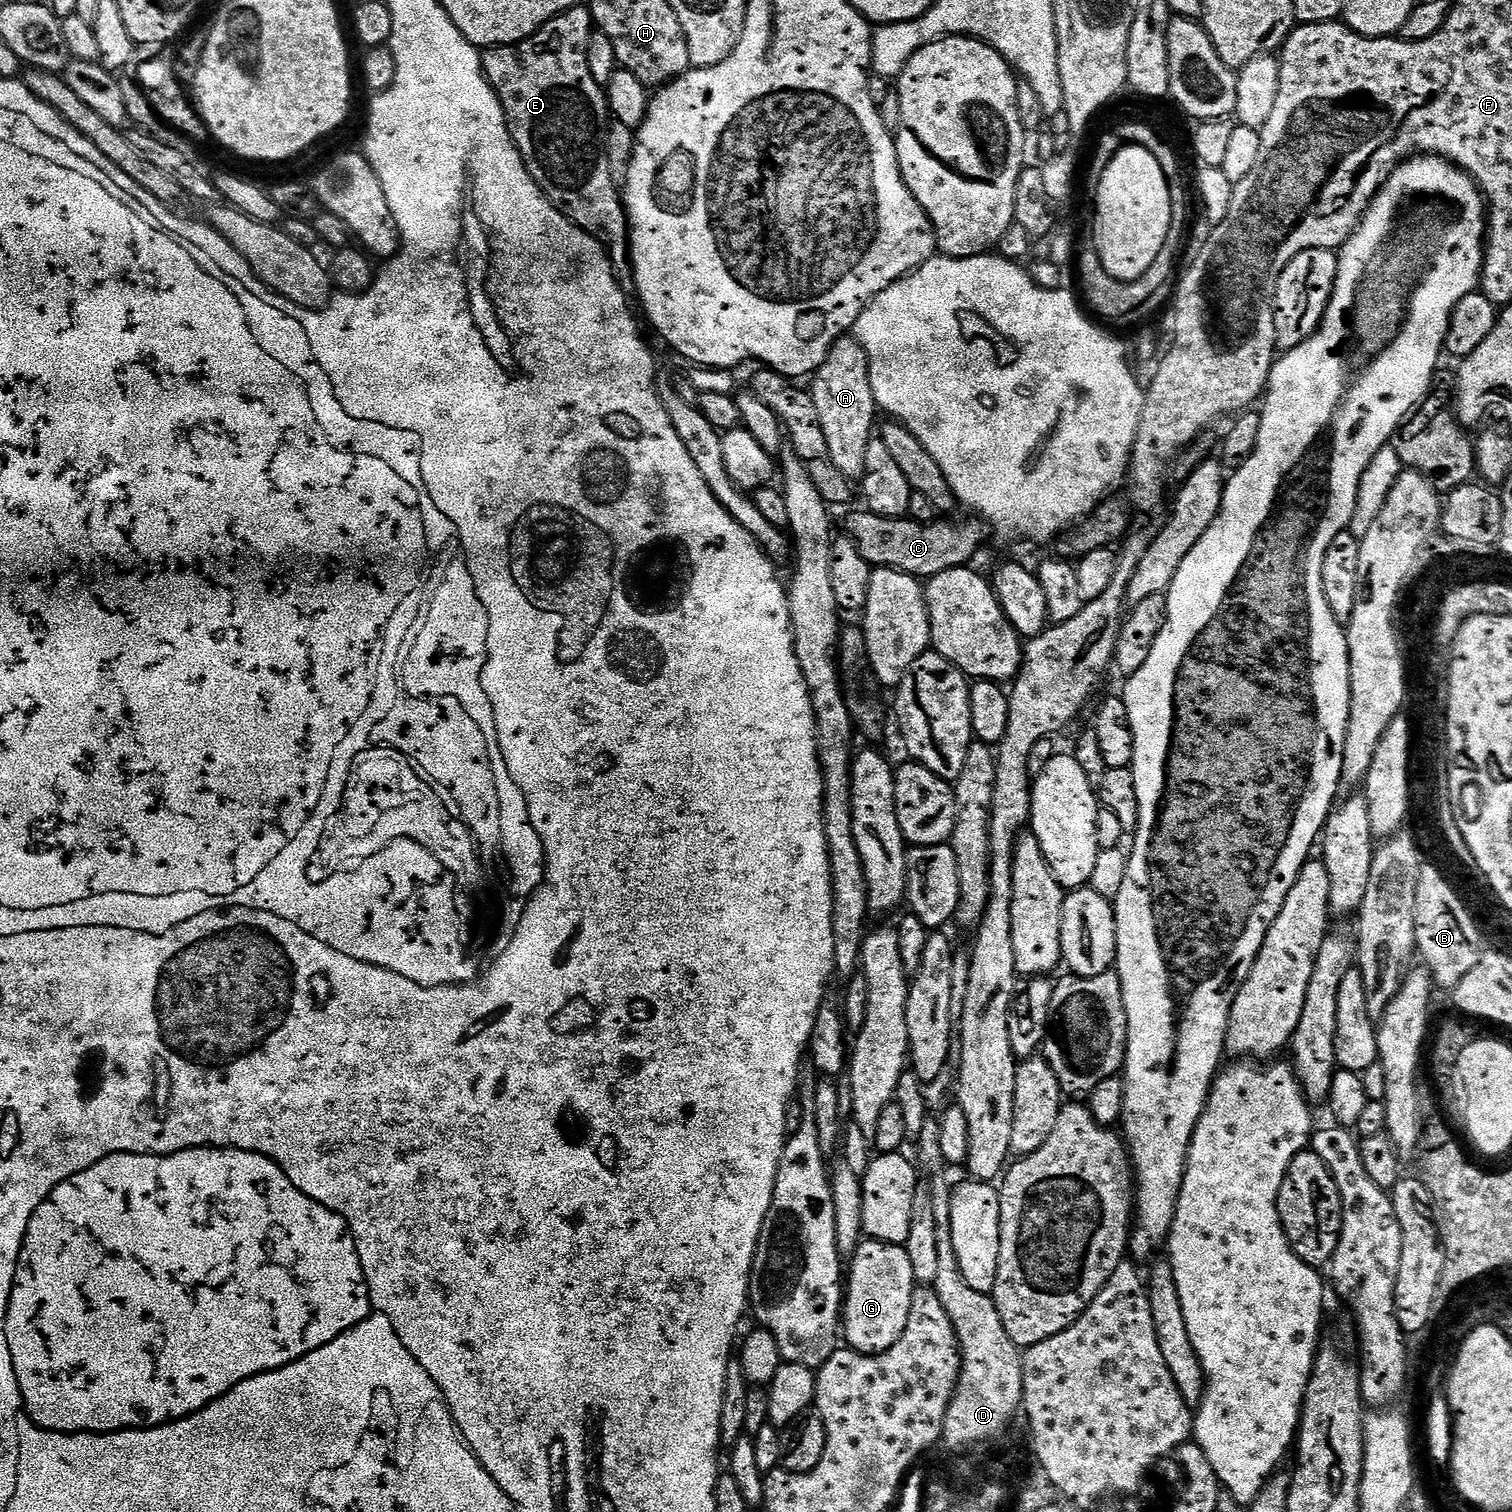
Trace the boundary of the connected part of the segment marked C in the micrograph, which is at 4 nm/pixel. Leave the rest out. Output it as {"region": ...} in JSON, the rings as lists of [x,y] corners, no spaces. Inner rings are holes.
{"region":[[[861,510],[845,518],[843,531],[858,546],[868,564],[878,568],[897,568],[911,576],[927,578],[942,574],[942,570],[965,567],[984,544],[986,528],[979,519],[952,519],[956,518],[940,518],[930,524],[920,524],[911,518],[879,516]]]}

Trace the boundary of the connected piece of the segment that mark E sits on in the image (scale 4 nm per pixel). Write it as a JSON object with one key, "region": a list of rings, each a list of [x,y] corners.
{"region":[[[591,7],[571,8],[546,22],[530,38],[517,44],[483,49],[484,76],[504,108],[504,117],[516,149],[522,154],[533,178],[543,186],[554,207],[583,232],[600,241],[610,253],[613,265],[630,256],[628,214],[621,189],[612,180],[605,136],[610,127],[605,89],[590,74],[588,51],[594,31]]]}

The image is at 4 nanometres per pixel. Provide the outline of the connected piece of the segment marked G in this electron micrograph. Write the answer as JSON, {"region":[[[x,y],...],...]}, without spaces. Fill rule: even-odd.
{"region":[[[865,1239],[856,1247],[850,1257],[850,1263],[846,1268],[846,1291],[842,1301],[842,1336],[846,1339],[847,1347],[857,1354],[863,1354],[871,1358],[877,1352],[890,1350],[898,1338],[906,1330],[906,1322],[910,1318],[912,1309],[912,1294],[918,1285],[914,1278],[914,1270],[910,1266],[910,1258],[907,1250],[898,1244],[884,1244],[880,1240]]]}

